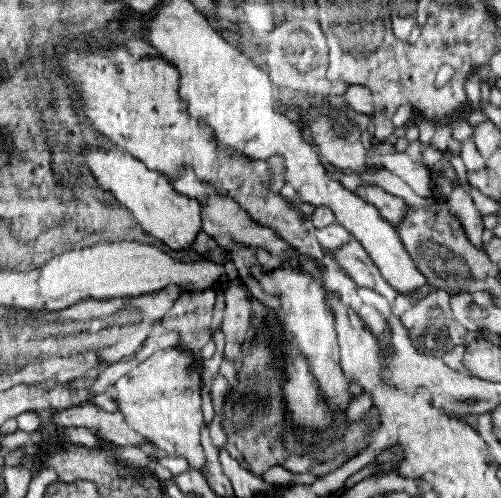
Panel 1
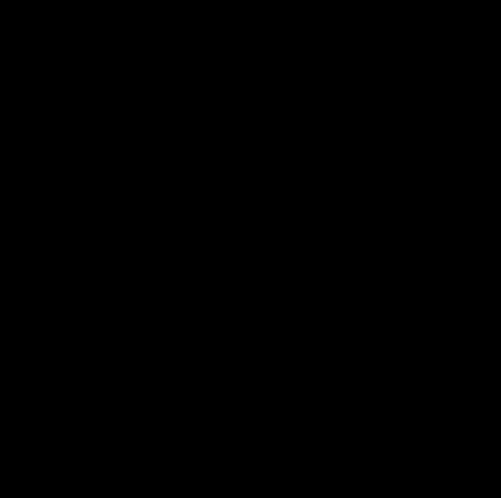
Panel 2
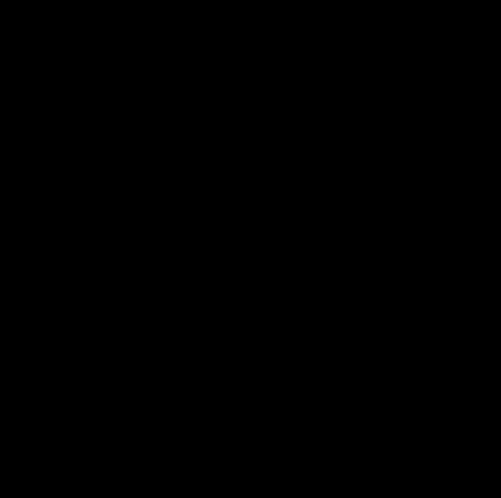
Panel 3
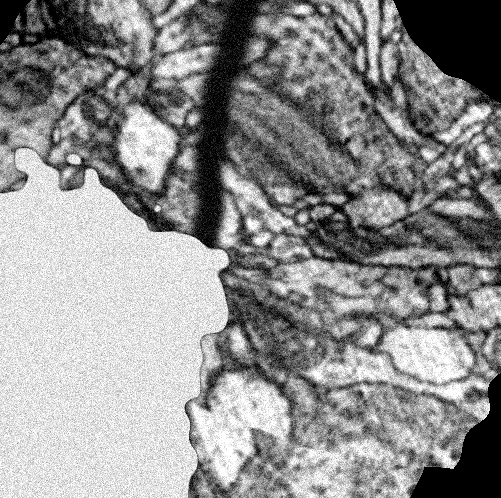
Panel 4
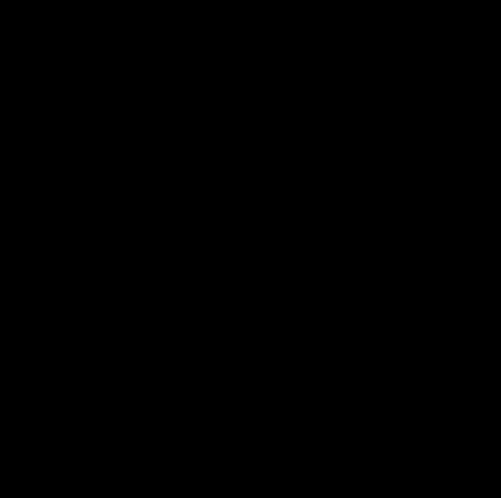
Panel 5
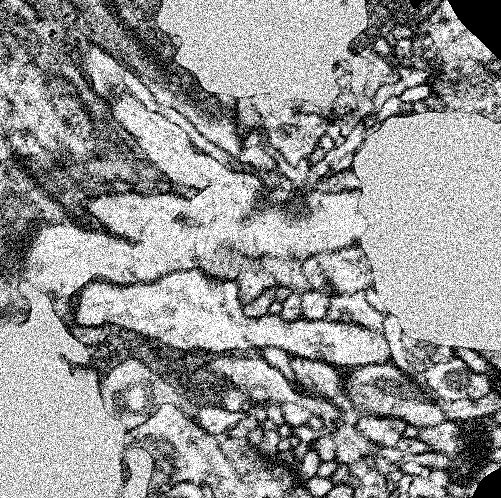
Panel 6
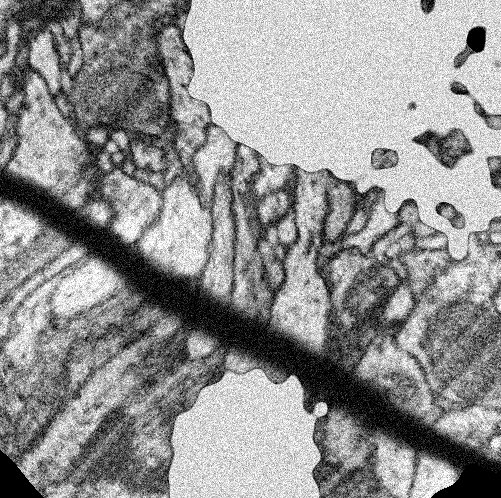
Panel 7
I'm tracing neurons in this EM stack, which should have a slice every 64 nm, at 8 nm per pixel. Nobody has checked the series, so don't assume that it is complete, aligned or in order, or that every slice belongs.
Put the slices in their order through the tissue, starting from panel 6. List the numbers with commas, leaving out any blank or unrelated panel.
6, 1, 7, 4

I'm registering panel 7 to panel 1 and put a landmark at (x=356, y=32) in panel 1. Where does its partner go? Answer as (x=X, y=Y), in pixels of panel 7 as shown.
(x=455, y=340)

